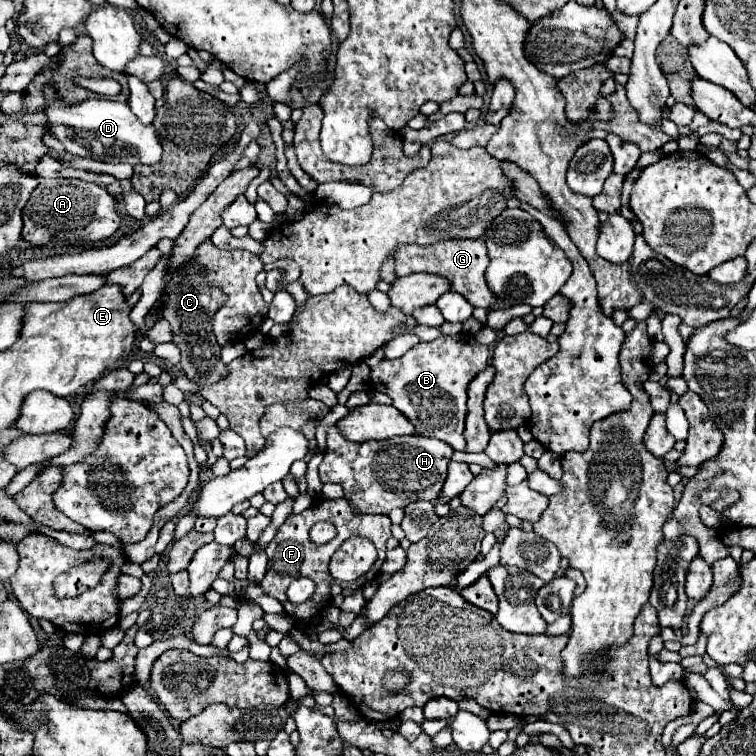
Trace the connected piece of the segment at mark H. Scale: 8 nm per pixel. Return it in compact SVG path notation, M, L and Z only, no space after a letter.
M336 425L328 431L328 447L320 465L322 483L340 483L344 495L358 513L384 513L394 507L406 507L414 501L436 501L446 481L448 463L454 449L440 439L404 435L384 441L350 443L336 433Z

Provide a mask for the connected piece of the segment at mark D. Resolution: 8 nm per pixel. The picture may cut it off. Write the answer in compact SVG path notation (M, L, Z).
M46 85L48 93L48 121L52 135L64 143L66 151L76 157L86 157L102 163L130 163L130 165L154 165L162 157L162 145L154 125L142 125L142 121L130 111L128 103L92 99L80 105L60 105L56 93Z

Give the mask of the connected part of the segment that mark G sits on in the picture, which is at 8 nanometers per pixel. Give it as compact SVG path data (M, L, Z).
M446 239L432 245L400 245L396 249L396 277L404 277L410 273L434 273L446 277L450 281L452 291L464 295L468 303L474 307L492 309L496 297L488 293L488 285L484 285L484 269L488 267L488 251L484 247L484 239Z

